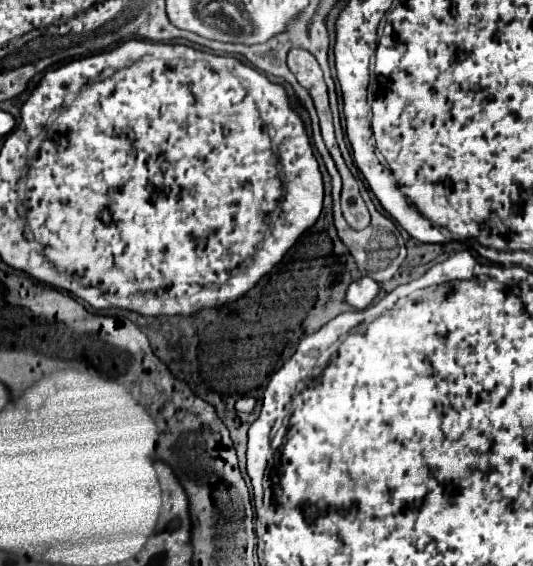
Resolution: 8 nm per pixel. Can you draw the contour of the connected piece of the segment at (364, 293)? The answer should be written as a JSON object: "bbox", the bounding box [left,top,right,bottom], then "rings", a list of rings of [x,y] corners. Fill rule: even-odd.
{"bbox":[346,276,380,310],"rings":[[[364,276],[364,278],[360,278],[360,280],[356,280],[356,282],[350,284],[350,288],[346,292],[346,302],[354,310],[364,310],[374,300],[374,296],[378,294],[378,290],[380,290],[378,282],[374,282],[368,276]]]}

